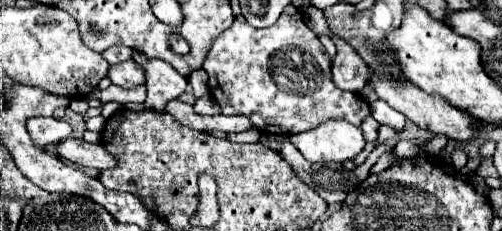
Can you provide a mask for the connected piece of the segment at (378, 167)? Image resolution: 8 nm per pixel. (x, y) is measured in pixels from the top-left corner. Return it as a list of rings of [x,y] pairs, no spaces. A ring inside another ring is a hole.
[[[383,153],[379,157],[376,164],[373,165],[370,172],[371,174],[380,173],[384,171],[385,169],[387,169],[388,167],[390,167],[391,165],[399,163],[399,162],[400,162],[400,159],[397,158],[396,156],[394,157],[391,153]]]

